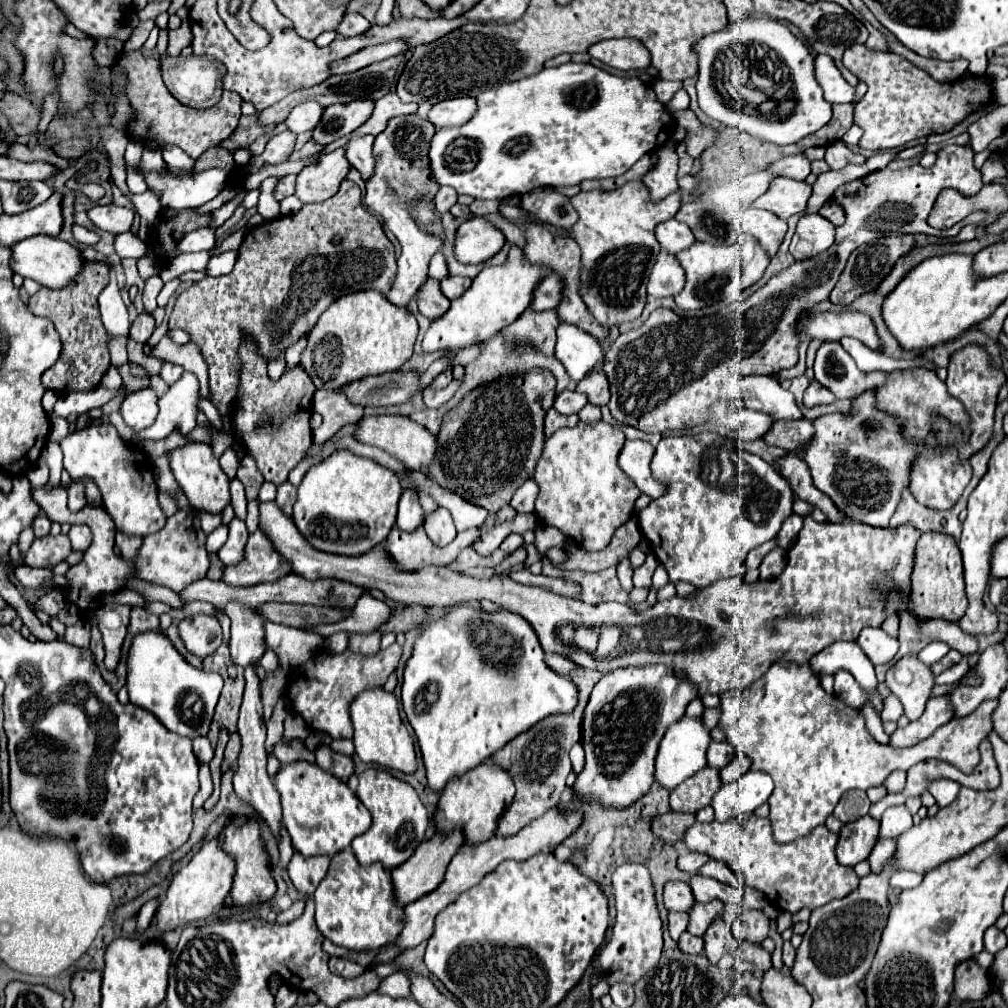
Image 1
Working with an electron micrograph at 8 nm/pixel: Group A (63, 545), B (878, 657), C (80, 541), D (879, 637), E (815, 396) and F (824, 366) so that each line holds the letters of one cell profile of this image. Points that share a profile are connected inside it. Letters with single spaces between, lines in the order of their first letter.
A
B D
C
E
F

